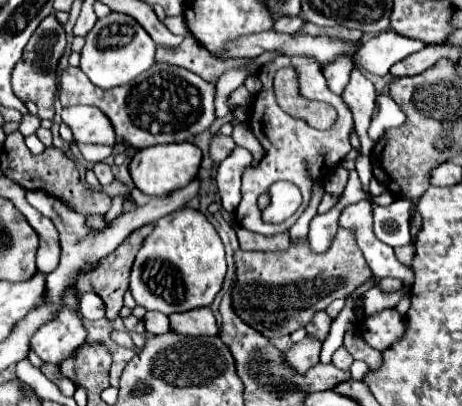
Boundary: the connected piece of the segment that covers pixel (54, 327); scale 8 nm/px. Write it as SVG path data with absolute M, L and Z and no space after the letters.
M77 278L69 284L65 292L65 310L53 318L53 322L45 322L41 330L35 330L33 338L29 340L31 350L47 364L59 366L65 358L71 358L85 342L87 342L87 328L77 312Z

